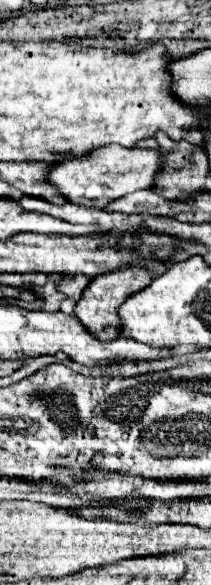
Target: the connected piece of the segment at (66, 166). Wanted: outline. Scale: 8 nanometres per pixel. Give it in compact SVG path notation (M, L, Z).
M111 143L93 149L83 157L73 157L53 163L51 171L47 173L47 181L55 185L59 195L65 197L69 203L101 209L123 195L129 195L139 189L149 189L153 185L153 175L157 175L157 167L159 167L157 151L125 149Z

